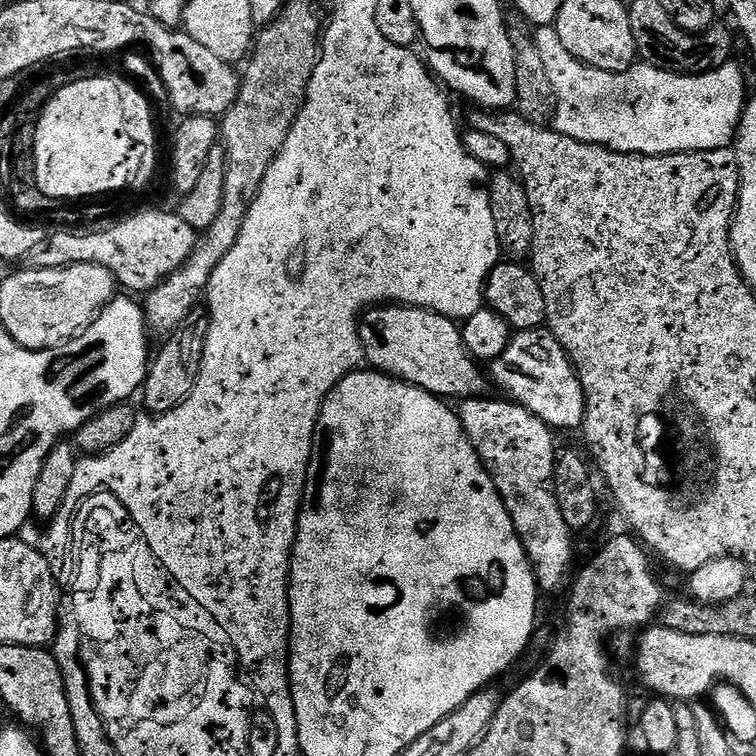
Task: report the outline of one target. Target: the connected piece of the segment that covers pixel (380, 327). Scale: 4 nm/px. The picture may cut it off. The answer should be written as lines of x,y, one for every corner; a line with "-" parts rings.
392,302
387,306
372,306
360,318
360,345
364,348
364,360
375,371
386,372
398,380
405,380
408,384
418,384
429,390
448,388
450,395
456,402
475,400
489,395
487,375
480,373
481,365
470,355
464,344
464,333
461,325
449,316
439,316
425,308
410,308
400,302

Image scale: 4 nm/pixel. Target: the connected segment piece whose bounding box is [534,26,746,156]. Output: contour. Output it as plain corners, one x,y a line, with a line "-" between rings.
555,27
536,28
534,39
538,54
546,66
552,93
556,99
556,114
550,124
557,132
578,142
597,144
615,152
639,156
673,156
679,152
709,152
727,148
736,139
740,120
744,117
744,72
735,62
717,66
712,72
677,74
664,72
643,62
637,62
625,72
598,70
583,64
562,46

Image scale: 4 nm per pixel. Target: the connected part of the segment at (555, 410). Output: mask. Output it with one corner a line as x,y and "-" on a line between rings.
547,327
530,328
520,330
512,337
502,358
491,361
490,376
493,381
500,383
500,388
513,401
519,404
527,411
534,413
539,420
547,424
553,430
559,428
576,428
579,429
584,423
584,391
582,390
582,382
580,376
576,373
576,367
572,365
572,359
568,356
568,352
560,339
554,335

